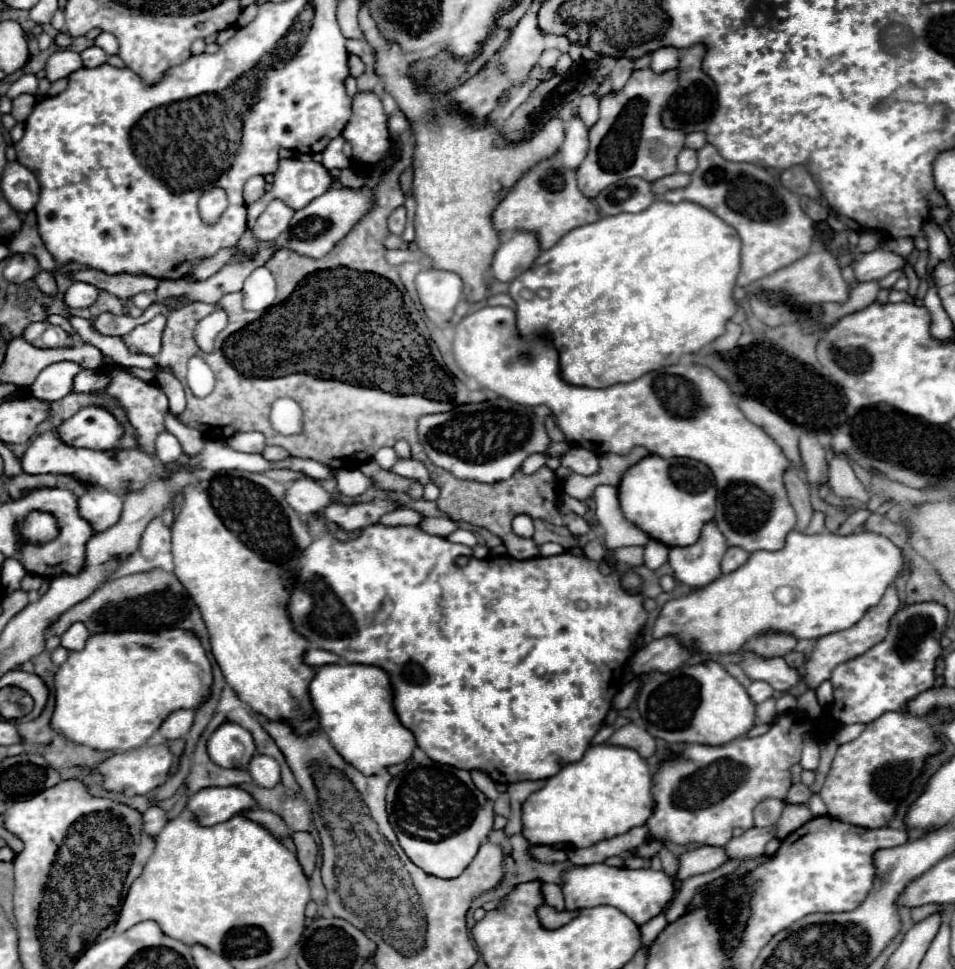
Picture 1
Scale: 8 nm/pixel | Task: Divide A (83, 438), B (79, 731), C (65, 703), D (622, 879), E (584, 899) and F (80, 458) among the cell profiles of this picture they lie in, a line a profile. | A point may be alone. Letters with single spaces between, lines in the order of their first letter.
A
B C
D E
F

